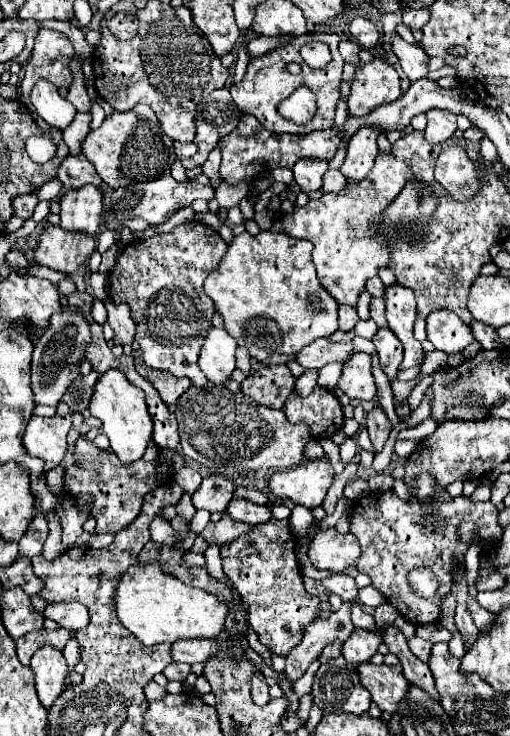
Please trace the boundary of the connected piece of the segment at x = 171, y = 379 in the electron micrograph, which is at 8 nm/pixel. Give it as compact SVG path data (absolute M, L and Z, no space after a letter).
M134 352L134 364L136 364L136 372L142 374L158 390L166 406L176 404L176 400L192 386L190 380L176 380L176 376L172 376L170 372L156 372L154 368L148 368L140 352Z

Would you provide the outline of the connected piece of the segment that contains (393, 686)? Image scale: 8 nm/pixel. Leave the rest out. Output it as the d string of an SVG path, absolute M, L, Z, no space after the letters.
M362 662L356 666L356 670L360 676L360 684L370 692L372 702L378 704L382 712L394 714L396 704L408 692L408 680L402 674L402 666L376 666L370 662Z

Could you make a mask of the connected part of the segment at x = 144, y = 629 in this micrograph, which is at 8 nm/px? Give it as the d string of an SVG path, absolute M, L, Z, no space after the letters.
M136 564L128 568L116 588L116 614L144 646L156 646L162 642L172 644L176 640L216 638L224 630L228 606L220 604L220 600L206 590L188 586L178 578L164 574L160 564Z

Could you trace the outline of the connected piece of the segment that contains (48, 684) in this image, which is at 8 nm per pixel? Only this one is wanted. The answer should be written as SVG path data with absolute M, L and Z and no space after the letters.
M46 644L34 652L30 668L34 672L38 698L44 708L50 708L66 688L66 682L64 682L66 660L58 648Z

